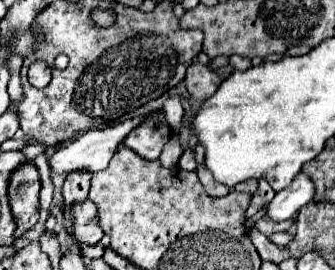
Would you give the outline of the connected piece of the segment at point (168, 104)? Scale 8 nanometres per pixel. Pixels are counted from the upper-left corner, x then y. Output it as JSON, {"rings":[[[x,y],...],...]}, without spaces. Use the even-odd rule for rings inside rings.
{"rings":[[[177,95],[167,97],[167,101],[163,103],[163,113],[165,113],[165,119],[167,119],[167,123],[171,125],[173,133],[177,135],[179,125],[181,125],[181,119],[183,119],[183,107],[181,107]]]}

